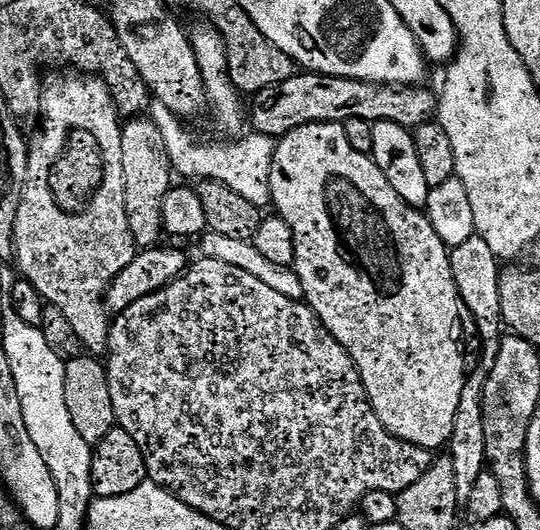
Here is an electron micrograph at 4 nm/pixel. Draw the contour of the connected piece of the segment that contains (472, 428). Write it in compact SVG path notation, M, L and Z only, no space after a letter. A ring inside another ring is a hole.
M474 234L455 246L449 254L451 274L455 278L457 292L461 295L464 311L473 315L473 324L481 335L481 344L485 353L477 364L477 369L470 371L465 378L463 394L459 394L459 410L455 410L455 426L451 430L451 438L447 445L447 454L451 462L455 462L455 490L457 503L464 506L467 498L471 498L471 490L479 478L479 474L487 471L485 455L487 454L487 437L483 434L483 390L491 370L495 366L495 354L499 354L503 321L499 302L499 278L502 265L495 254L491 254L491 246L483 242L483 238Z

